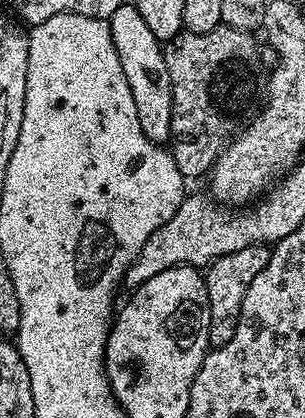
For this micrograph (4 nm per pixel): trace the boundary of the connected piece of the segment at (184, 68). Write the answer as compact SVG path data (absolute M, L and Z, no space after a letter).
M225 25L212 29L212 33L192 33L191 31L183 30L179 35L169 40L165 44L164 50L166 53L166 68L168 69L168 77L172 85L172 125L170 126L170 142L168 150L174 156L176 161L176 169L180 169L182 178L187 181L193 181L201 177L209 176L213 165L218 160L218 155L226 148L226 144L258 114L264 103L264 71L262 75L262 55L258 52L258 43L254 40L255 36L248 31L240 29L232 29Z

